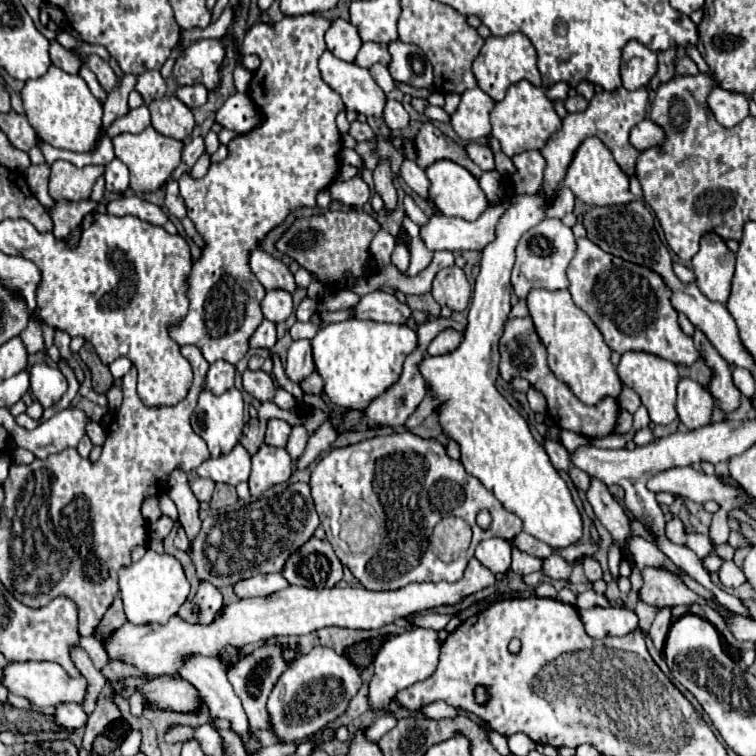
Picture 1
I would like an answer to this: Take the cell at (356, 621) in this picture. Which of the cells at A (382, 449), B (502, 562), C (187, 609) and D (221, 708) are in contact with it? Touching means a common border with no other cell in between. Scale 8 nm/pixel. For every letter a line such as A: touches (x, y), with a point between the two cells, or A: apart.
A: touches (419, 582)
B: touches (484, 565)
C: touches (199, 622)
D: touches (196, 655)

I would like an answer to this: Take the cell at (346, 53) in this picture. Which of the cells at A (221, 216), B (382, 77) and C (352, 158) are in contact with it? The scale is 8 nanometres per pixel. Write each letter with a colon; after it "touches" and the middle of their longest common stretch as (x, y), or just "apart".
A: touches (325, 34)
B: apart
C: apart

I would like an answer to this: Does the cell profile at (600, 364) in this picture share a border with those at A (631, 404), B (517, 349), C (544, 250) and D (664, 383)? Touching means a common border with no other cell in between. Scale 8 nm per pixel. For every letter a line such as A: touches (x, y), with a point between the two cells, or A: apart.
A: touches (620, 391)
B: touches (557, 376)
C: touches (545, 289)
D: touches (617, 374)

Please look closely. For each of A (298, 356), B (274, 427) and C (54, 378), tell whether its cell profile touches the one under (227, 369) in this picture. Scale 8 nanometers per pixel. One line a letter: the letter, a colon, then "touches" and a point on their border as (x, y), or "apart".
A: apart
B: apart
C: apart

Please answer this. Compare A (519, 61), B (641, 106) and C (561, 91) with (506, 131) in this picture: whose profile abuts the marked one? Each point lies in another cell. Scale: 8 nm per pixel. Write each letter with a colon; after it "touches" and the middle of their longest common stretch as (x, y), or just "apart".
A: touches (515, 83)
B: touches (551, 135)
C: touches (547, 96)

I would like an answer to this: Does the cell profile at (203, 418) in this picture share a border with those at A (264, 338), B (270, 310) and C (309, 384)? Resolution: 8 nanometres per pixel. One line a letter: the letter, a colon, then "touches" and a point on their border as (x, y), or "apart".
A: apart
B: apart
C: apart

